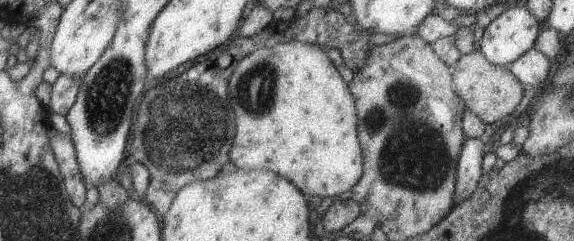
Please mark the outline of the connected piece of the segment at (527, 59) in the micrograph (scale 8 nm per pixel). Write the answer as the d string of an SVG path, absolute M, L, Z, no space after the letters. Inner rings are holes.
M532 47L528 52L513 60L507 68L520 84L539 88L549 74L550 64L547 56Z

